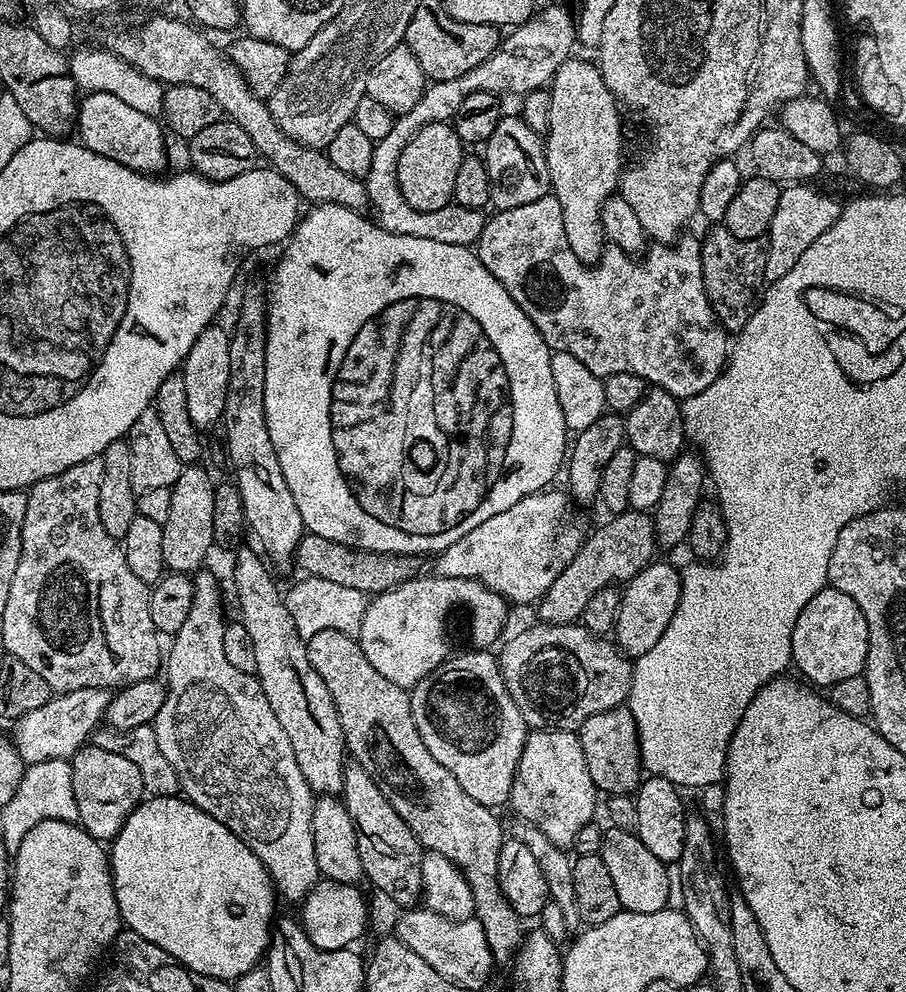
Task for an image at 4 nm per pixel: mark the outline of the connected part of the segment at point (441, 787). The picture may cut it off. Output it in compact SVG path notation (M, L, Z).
M322 630L306 643L310 666L318 670L318 678L326 682L326 690L330 690L330 698L334 698L334 706L342 722L344 743L351 759L360 764L370 778L374 778L378 790L382 790L390 806L398 810L398 818L402 818L402 822L410 826L414 838L418 838L421 849L442 854L459 866L470 882L476 907L475 918L486 930L486 942L492 951L493 961L511 961L526 935L526 928L520 925L523 924L521 916L506 902L498 886L498 854L506 839L505 829L504 832L500 829L500 820L496 817L499 815L493 809L482 806L482 802L474 802L474 798L458 786L458 778L454 778L454 774L450 774L450 770L446 770L446 766L442 766L430 750L426 750L426 742L422 742L422 734L418 734L418 726L414 726L411 695L402 686L390 682L390 678L382 678L382 674L370 666L357 637L347 636L338 630Z

